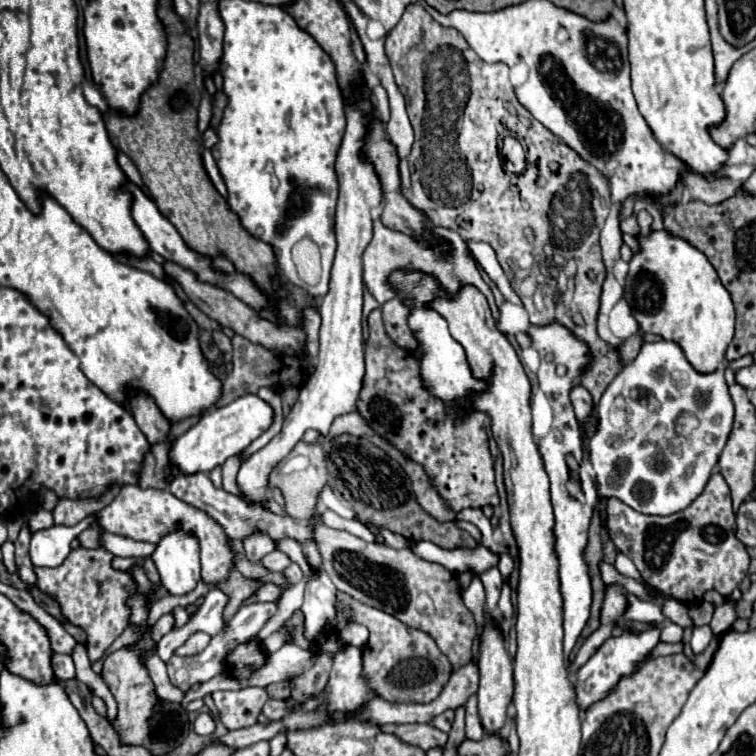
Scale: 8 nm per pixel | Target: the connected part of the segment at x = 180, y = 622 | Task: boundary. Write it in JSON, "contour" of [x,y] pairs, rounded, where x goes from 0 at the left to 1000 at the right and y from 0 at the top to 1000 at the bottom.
{"contour":[[[234,802],[229,807],[229,817],[231,817],[231,831],[242,831],[253,820],[253,812],[250,812],[247,802]]]}

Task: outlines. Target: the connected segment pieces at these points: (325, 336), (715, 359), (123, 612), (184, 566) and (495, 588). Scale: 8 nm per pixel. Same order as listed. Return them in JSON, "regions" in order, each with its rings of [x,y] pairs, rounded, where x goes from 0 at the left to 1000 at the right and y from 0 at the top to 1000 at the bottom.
{"regions":[[[[485,111],[472,114],[472,124],[464,124],[454,132],[456,153],[459,153],[459,172],[446,204],[446,233],[448,233],[448,265],[443,279],[443,313],[446,328],[443,347],[438,357],[435,386],[425,394],[425,460],[414,497],[398,511],[398,521],[377,550],[372,571],[343,598],[337,598],[327,611],[319,614],[313,627],[313,640],[319,646],[321,661],[327,664],[345,664],[353,651],[353,630],[356,624],[388,595],[388,590],[398,582],[403,569],[414,566],[419,571],[433,574],[438,558],[459,545],[470,545],[470,529],[478,516],[478,503],[483,495],[480,439],[478,439],[478,407],[480,407],[480,354],[478,339],[483,325],[491,320],[493,294],[491,294],[491,275],[501,272],[507,265],[504,238],[499,233],[496,220],[483,212],[480,193],[483,180],[488,177],[491,159],[496,156],[496,138],[493,122]]],[[[880,302],[861,304],[856,312],[845,310],[843,320],[845,333],[832,347],[824,394],[845,437],[896,452],[922,492],[948,489],[970,447],[972,407],[946,354],[927,331]]],[[[99,725],[94,728],[94,733],[89,735],[89,741],[75,749],[75,751],[46,751],[49,757],[49,778],[54,778],[54,783],[60,783],[62,788],[67,788],[70,794],[75,794],[78,804],[81,804],[81,812],[99,828],[110,831],[115,836],[115,860],[118,860],[118,870],[120,876],[131,873],[136,868],[136,862],[149,852],[152,844],[160,841],[160,836],[171,828],[171,815],[173,815],[173,804],[168,799],[171,788],[176,788],[181,783],[181,770],[176,767],[173,757],[165,757],[165,754],[152,754],[149,746],[149,733],[139,725],[126,725],[126,728],[118,728],[118,725]]],[[[237,693],[229,704],[218,706],[200,735],[210,754],[216,775],[224,786],[247,786],[258,778],[266,762],[263,746],[263,714],[253,704],[245,704]]],[[[657,749],[647,751],[644,757],[636,759],[636,767],[639,767],[639,775],[642,775],[642,783],[644,783],[644,802],[642,802],[642,815],[649,815],[652,807],[657,804],[657,794],[660,794],[660,783],[663,783],[663,775],[665,775],[665,762],[660,757]]]]}

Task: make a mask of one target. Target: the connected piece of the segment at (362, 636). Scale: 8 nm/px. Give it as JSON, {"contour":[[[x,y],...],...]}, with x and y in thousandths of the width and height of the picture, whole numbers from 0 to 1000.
{"contour":[[[460,824],[451,836],[451,849],[454,852],[464,852],[464,854],[480,854],[488,844],[488,833],[475,824]]]}

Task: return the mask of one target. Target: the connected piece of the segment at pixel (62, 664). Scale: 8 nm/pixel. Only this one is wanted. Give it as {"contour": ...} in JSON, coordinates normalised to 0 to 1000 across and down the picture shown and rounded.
{"contour":[[[67,865],[67,884],[73,889],[73,897],[75,899],[91,899],[99,894],[99,881],[97,881],[97,873],[86,865]]]}

